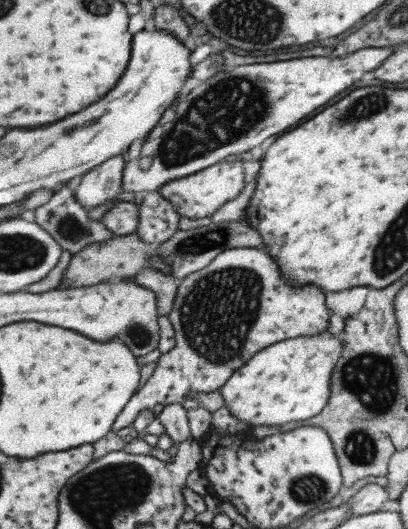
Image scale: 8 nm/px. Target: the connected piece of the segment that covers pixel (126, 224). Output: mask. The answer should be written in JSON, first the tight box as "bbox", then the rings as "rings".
{"bbox":[100,197,138,236],"rings":[[[122,197],[119,203],[102,215],[100,222],[116,236],[135,233],[138,224],[137,203]]]}

